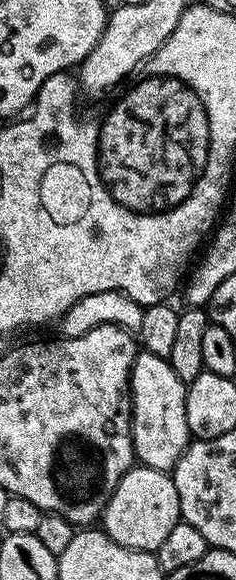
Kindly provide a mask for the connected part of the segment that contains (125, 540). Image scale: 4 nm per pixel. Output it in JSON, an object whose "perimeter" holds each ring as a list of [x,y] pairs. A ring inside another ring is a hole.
{"perimeter":[[[133,465],[125,477],[121,477],[117,489],[113,489],[109,501],[103,507],[101,529],[117,545],[153,553],[173,530],[173,525],[180,522],[177,485],[170,474],[152,467]]]}

